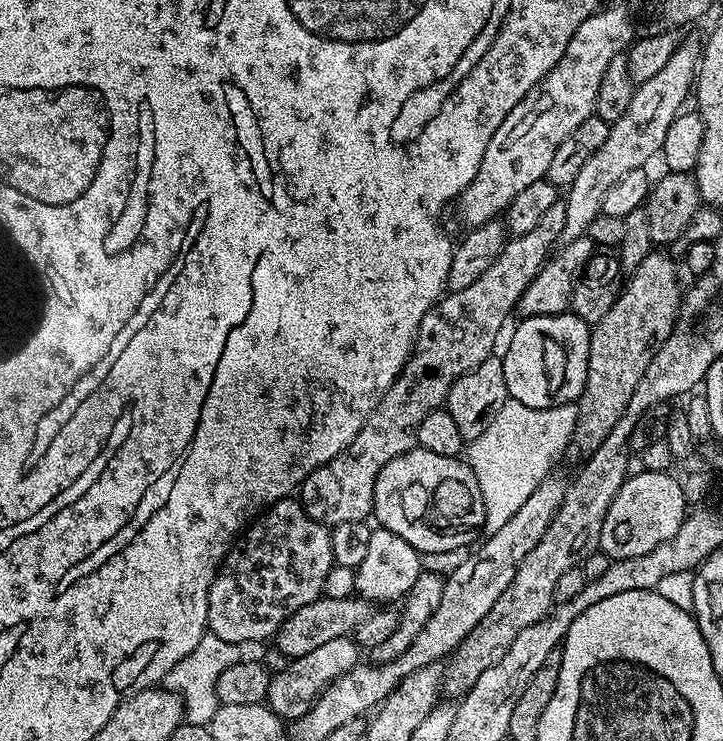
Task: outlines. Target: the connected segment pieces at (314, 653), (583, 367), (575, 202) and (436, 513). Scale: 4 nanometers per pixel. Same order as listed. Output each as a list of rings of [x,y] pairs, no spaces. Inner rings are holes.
[[[343,636],[325,642],[324,645],[318,646],[318,650],[310,650],[310,654],[289,659],[289,664],[280,673],[277,671],[273,675],[268,687],[268,707],[285,721],[294,722],[312,709],[312,704],[324,693],[325,688],[361,663],[360,654],[362,652],[357,641],[352,636]]]
[[[571,314],[530,316],[519,322],[521,324],[513,330],[508,340],[508,349],[502,352],[509,397],[531,408],[557,408],[559,404],[576,402],[584,394],[584,383],[594,347],[590,325]]]
[[[681,39],[680,45],[670,54],[670,62],[650,78],[650,82],[642,82],[633,91],[630,106],[626,106],[626,114],[610,125],[606,134],[606,142],[598,146],[590,158],[586,158],[586,166],[578,170],[578,178],[566,189],[568,200],[563,201],[566,210],[566,226],[560,235],[561,241],[576,240],[587,233],[590,222],[600,215],[602,198],[606,198],[606,190],[622,178],[630,170],[638,170],[647,165],[647,160],[659,153],[662,142],[666,142],[666,130],[670,130],[670,122],[685,107],[684,99],[689,99],[696,82],[696,70],[700,63],[702,51],[701,41]]]
[[[417,446],[382,466],[378,482],[374,482],[372,516],[383,531],[406,538],[406,542],[421,554],[456,552],[481,539],[484,526],[482,490],[478,490],[474,470],[463,459],[433,454]]]

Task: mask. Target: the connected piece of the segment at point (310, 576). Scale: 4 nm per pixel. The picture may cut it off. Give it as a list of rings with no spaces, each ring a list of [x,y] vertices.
[[[299,499],[277,500],[236,537],[225,554],[224,562],[210,586],[207,631],[226,642],[241,646],[268,640],[275,632],[277,635],[290,614],[302,610],[302,606],[310,606],[310,602],[324,595],[326,574],[330,574],[333,565],[331,537],[332,533],[325,525],[309,518]]]

